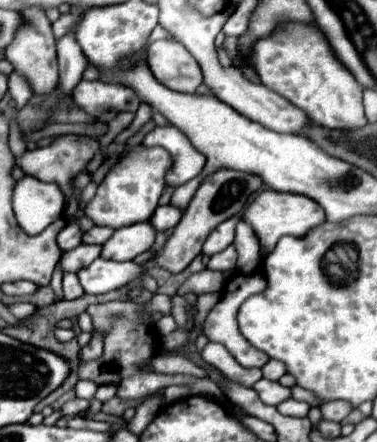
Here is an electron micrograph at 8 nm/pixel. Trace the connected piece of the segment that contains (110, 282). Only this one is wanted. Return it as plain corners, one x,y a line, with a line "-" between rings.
96,258
90,266
78,272
78,278
86,294
106,294
134,280
140,280
140,284
150,292
156,292
158,288
156,280
146,272
146,268
134,260
114,262
114,260

